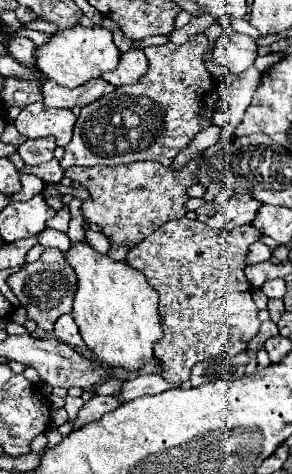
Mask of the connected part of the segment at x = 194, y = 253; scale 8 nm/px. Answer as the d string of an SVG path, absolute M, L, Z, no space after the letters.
M181 218L163 224L163 228L131 248L127 262L143 272L161 294L163 338L155 342L153 352L165 366L163 378L185 384L197 362L219 354L231 358L247 350L247 342L259 332L261 322L243 268L249 246L259 238L261 232L251 224L225 232L209 228L199 220Z

